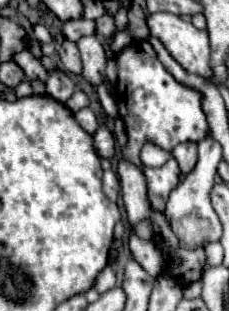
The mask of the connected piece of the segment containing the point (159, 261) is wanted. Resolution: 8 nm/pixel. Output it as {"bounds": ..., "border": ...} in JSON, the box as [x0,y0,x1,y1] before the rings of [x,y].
{"bounds":[129,235,165,277],"border":[[[129,235],[129,249],[131,249],[131,257],[151,275],[151,277],[159,277],[159,273],[163,271],[165,263],[163,263],[163,255],[155,249],[155,245],[149,239],[135,239],[131,243],[131,235]]]}

